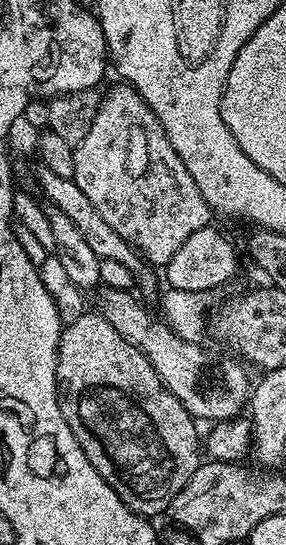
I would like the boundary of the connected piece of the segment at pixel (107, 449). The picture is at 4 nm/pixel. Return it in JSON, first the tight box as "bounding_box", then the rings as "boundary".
{"bounding_box":[58,313,200,517],"boundary":[[[97,313],[82,315],[65,324],[62,341],[58,345],[58,404],[64,413],[64,421],[72,429],[80,449],[92,461],[96,473],[116,489],[120,501],[130,511],[147,517],[161,516],[168,509],[172,497],[188,485],[188,477],[196,473],[200,462],[200,431],[194,416],[167,389],[164,381],[152,369],[148,357],[136,349],[116,329]]]}

